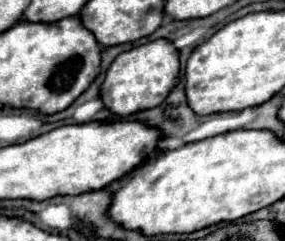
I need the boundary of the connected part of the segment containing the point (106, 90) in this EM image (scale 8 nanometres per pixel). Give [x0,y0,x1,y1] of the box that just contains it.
[99,41,179,119]

